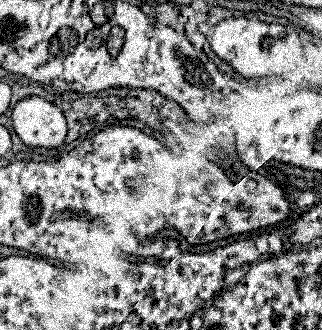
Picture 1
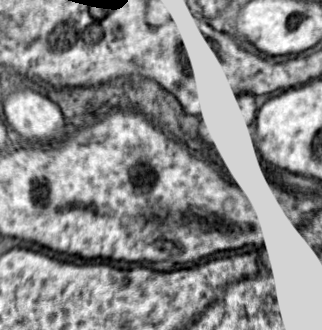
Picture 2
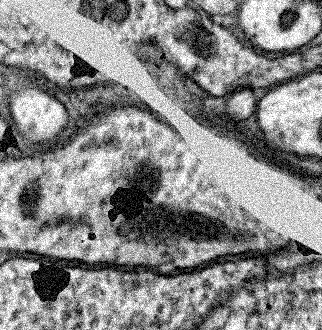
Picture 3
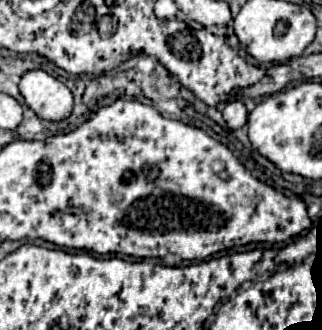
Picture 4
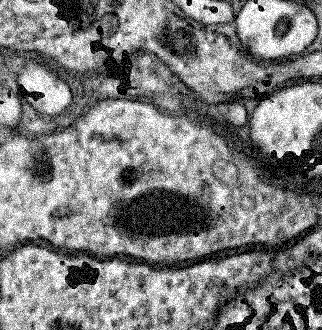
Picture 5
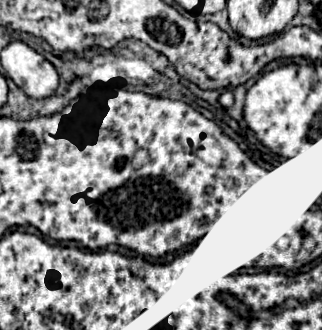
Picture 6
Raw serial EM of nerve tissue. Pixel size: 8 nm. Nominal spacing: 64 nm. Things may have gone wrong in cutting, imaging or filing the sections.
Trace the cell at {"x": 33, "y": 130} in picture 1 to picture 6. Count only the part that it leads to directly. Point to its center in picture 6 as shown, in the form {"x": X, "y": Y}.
{"x": 37, "y": 76}

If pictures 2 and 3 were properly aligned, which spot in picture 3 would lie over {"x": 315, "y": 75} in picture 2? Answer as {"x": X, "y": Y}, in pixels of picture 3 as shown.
{"x": 312, "y": 69}

